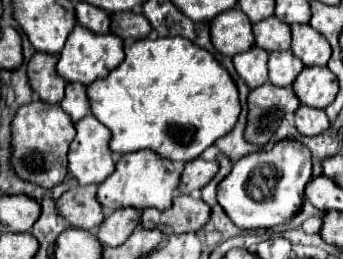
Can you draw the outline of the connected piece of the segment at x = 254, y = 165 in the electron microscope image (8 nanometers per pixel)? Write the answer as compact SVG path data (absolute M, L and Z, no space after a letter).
M279 140L271 150L259 150L243 156L233 164L233 170L217 188L217 200L227 212L227 216L245 230L257 228L273 228L279 224L287 224L305 202L305 186L313 178L313 162L311 150L307 146L299 146L299 154L295 154L295 144L289 148L289 140Z

